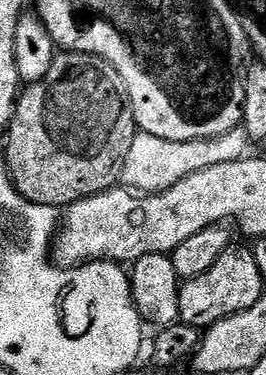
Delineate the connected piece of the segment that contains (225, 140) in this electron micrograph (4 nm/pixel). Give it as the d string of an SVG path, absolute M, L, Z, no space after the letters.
M237 126L218 138L221 145L213 145L209 140L209 149L205 149L205 141L175 143L173 140L158 139L153 135L138 132L124 163L122 182L128 188L141 193L161 192L195 171L219 163L240 161L246 156L249 138L244 126Z

